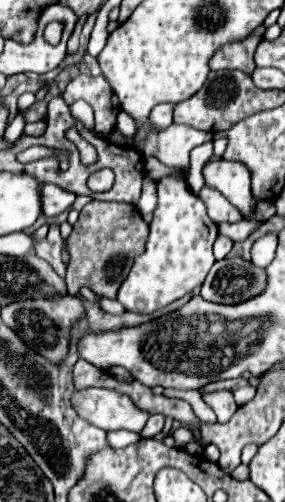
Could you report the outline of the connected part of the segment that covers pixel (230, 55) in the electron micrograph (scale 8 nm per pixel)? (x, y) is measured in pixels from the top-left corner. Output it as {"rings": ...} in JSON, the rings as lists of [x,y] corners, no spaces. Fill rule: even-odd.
{"rings":[[[260,26],[260,28],[256,28],[256,32],[252,32],[252,36],[248,36],[248,40],[220,48],[220,52],[216,52],[216,56],[212,56],[210,68],[212,70],[242,70],[244,74],[252,76],[252,72],[256,70],[254,52],[256,52],[256,46],[264,38],[264,30],[266,28]]]}

